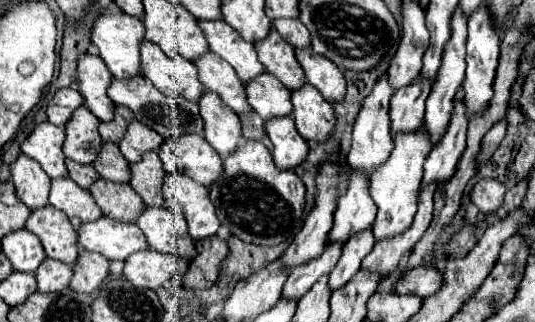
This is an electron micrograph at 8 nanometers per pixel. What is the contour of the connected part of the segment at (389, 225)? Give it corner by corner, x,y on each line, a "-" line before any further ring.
420,130
418,134
398,134
394,138
394,150
392,150
390,158
374,174
370,174
370,196
372,196
374,204
378,206
378,216
374,222
376,242
384,240
386,236
402,234
410,228
414,214
416,214
416,206
418,206
422,164
424,164
426,156
430,154
430,150
432,150
432,146
428,142
424,130

